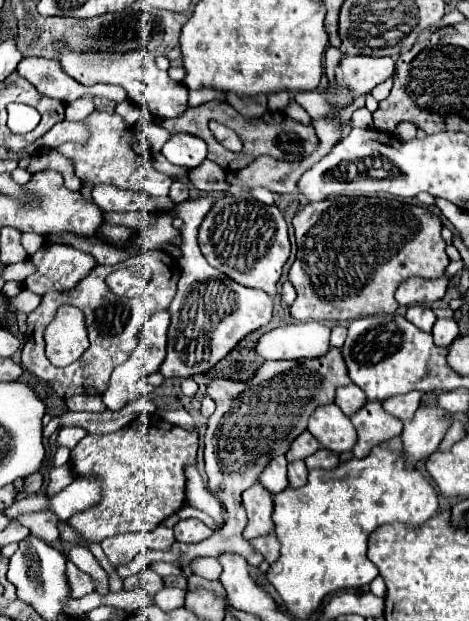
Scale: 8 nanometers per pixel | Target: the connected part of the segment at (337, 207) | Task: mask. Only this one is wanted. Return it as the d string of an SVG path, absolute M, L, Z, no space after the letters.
M325 198L321 202L309 202L295 218L293 218L293 228L295 228L295 238L297 238L297 260L293 262L289 270L289 282L297 290L297 298L291 304L291 316L299 322L303 320L317 320L317 322L347 322L363 316L373 316L373 314L395 314L399 308L395 300L395 290L397 286L407 280L409 276L421 276L421 278L439 278L443 276L449 258L445 254L445 242L441 238L441 220L437 214L427 210L425 206L411 206L411 204L401 204L399 200L393 198Z

